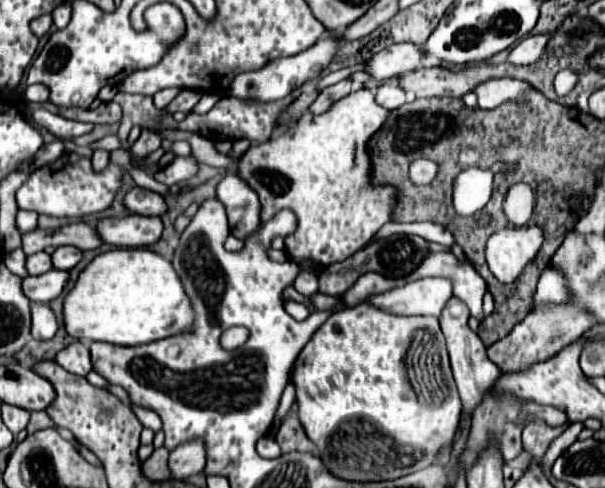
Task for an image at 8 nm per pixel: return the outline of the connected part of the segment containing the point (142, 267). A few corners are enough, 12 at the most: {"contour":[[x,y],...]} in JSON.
{"contour":[[112,249],[62,305],[74,339],[144,345],[194,319],[170,261]]}

